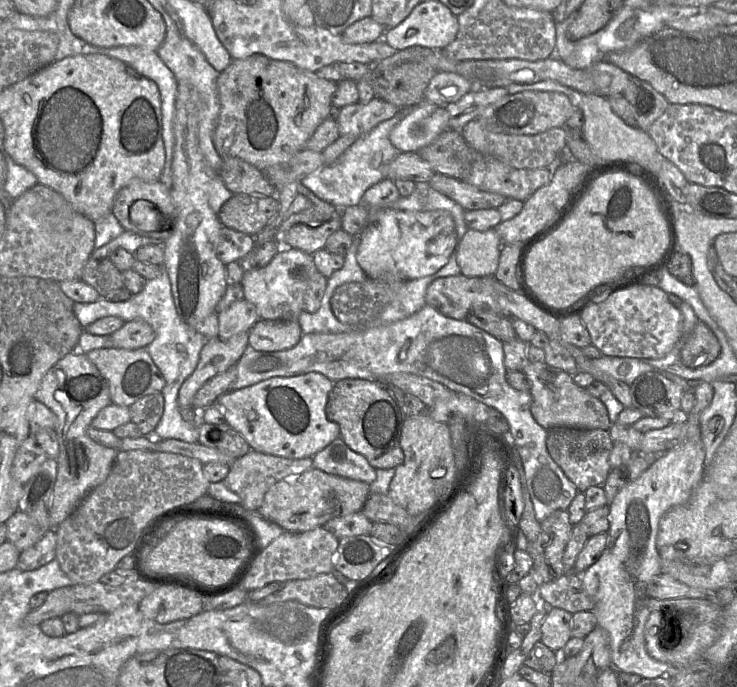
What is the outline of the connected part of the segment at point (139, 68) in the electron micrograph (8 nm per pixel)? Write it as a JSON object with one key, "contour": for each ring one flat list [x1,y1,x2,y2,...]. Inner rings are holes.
{"contour":[[118,46,111,48,98,47,99,53,103,55,116,58,124,62,132,70,138,74,147,77,148,79,154,81,159,89,161,102,162,102,162,126,163,126,163,141,165,147,165,164,160,177,160,182,164,183,166,186,171,185,171,166,172,166,172,157,173,157,173,147,174,147,174,133,173,133,173,117,175,113,175,102,177,96,178,83,172,73,172,71,165,65,161,60,157,51,152,51,143,47,135,46]]}

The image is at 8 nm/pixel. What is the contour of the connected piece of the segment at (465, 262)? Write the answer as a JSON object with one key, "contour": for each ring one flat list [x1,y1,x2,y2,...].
{"contour":[[468,229,461,241,457,264,461,274,467,277,494,276,502,241,496,229,477,231]]}

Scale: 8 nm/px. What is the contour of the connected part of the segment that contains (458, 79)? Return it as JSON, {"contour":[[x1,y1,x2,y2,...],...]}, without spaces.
{"contour":[[440,71,430,80,424,93,424,100,445,107,458,101,472,88,474,86,459,74]]}

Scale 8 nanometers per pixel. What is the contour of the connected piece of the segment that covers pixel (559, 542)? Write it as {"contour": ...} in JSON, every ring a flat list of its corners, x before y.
{"contour":[[563,509,556,510,545,518,540,525,548,580,556,581,565,574,563,554,573,527,569,519,569,512]]}

